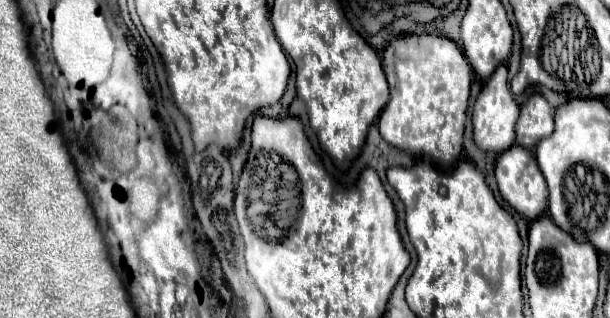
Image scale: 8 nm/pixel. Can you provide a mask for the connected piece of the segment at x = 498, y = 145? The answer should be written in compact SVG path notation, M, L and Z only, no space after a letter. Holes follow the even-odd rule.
M498 66L496 74L484 84L472 112L472 124L474 124L474 144L484 152L504 152L514 144L514 126L518 120L518 104L514 110L514 96L508 84L508 70L506 66ZM516 112L516 116L514 116Z

